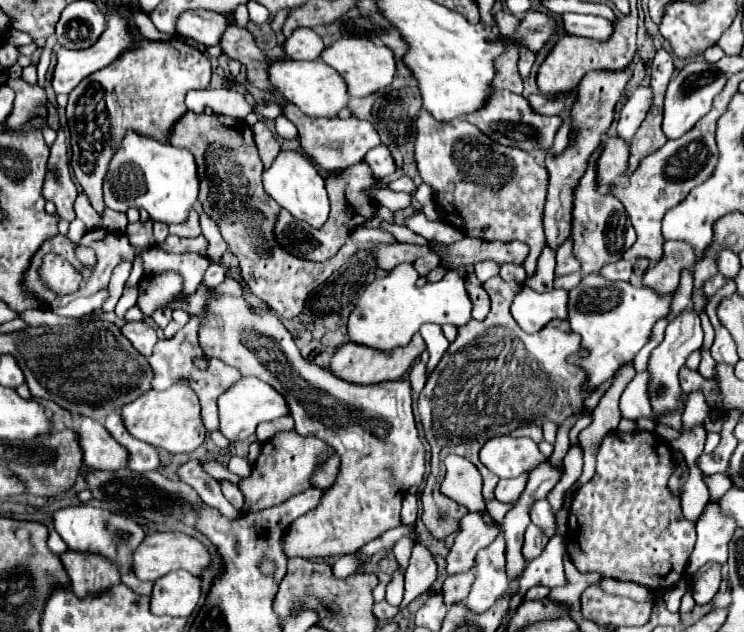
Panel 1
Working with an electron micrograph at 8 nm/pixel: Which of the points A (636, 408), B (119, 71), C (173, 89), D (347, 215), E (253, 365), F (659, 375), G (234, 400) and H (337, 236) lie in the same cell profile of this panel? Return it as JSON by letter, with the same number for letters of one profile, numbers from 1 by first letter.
{"A":1,"B":2,"C":2,"D":3,"E":4,"F":5,"G":6,"H":3}

